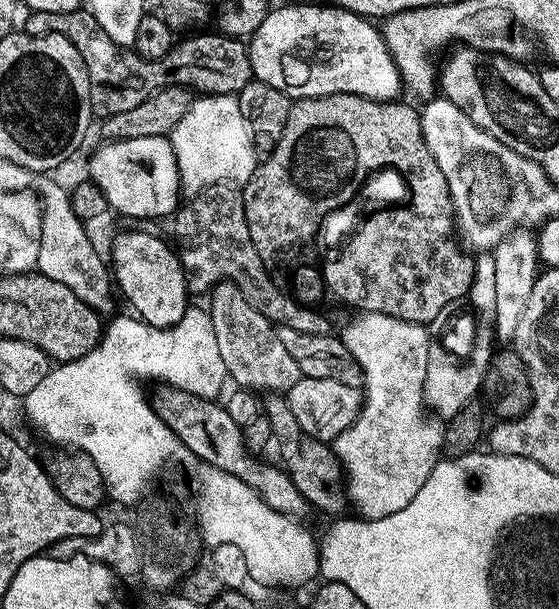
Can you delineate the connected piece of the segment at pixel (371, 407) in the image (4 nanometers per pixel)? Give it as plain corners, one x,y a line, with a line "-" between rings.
365,311
357,314
353,323
348,323
338,331
340,339
350,349
355,359
362,361
364,383
372,383
371,395
365,398
360,415
334,441
336,456
344,466
346,490
355,514
365,519
385,519
410,505
418,497
418,489
426,485
430,473
442,458
444,450
444,423
439,418
426,413
424,402
424,382
426,381
426,361
428,360
429,328
422,323
402,321
382,313

